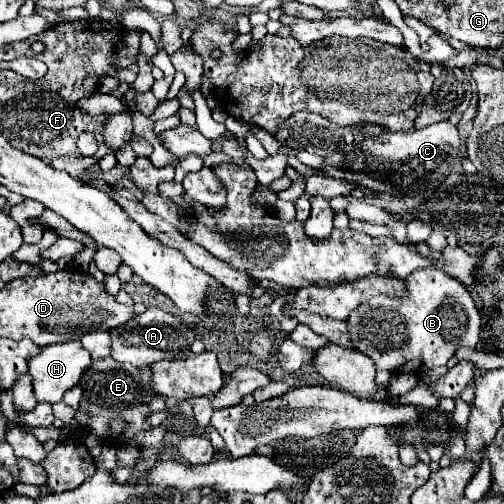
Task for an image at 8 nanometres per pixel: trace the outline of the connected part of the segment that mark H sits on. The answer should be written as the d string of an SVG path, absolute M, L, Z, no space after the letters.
M61 342L61 344L49 344L49 346L43 346L41 352L37 356L33 356L29 360L29 374L33 378L33 392L35 392L35 398L39 402L49 402L49 404L55 404L63 398L63 394L73 388L81 374L85 372L85 368L89 368L89 364L93 362L91 354L81 348L79 342Z

